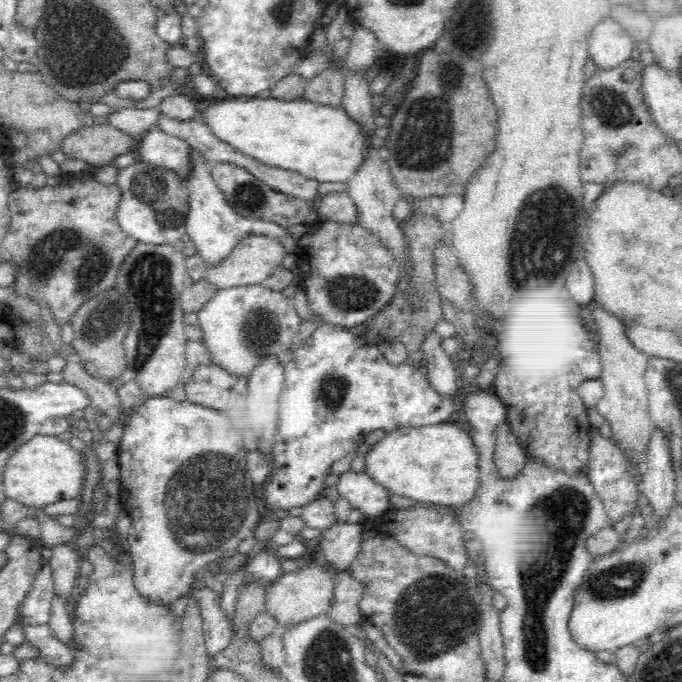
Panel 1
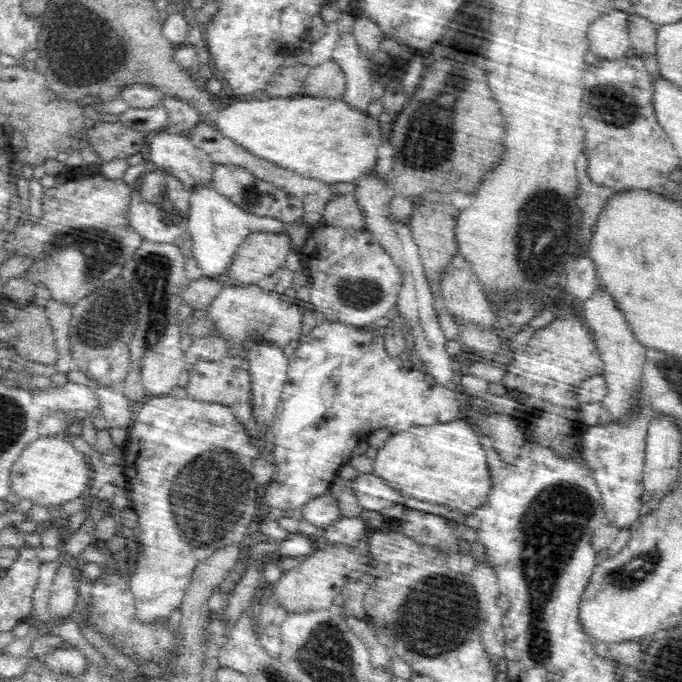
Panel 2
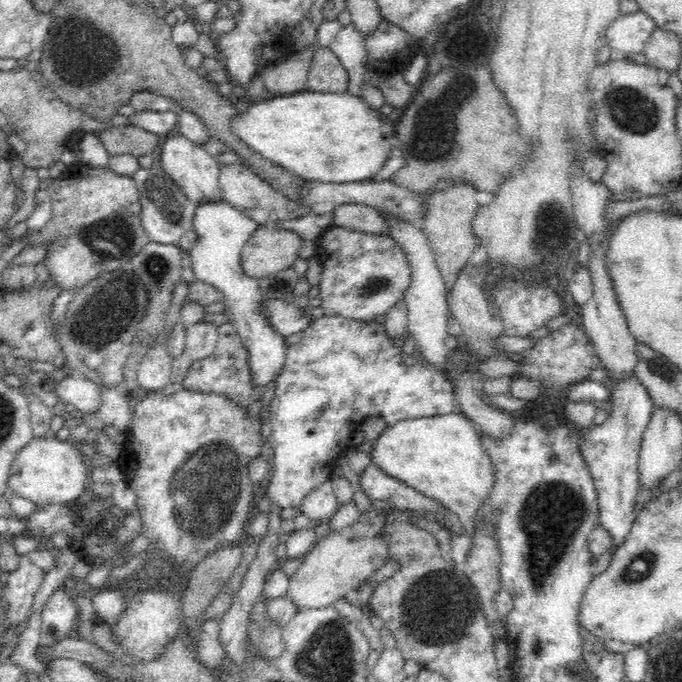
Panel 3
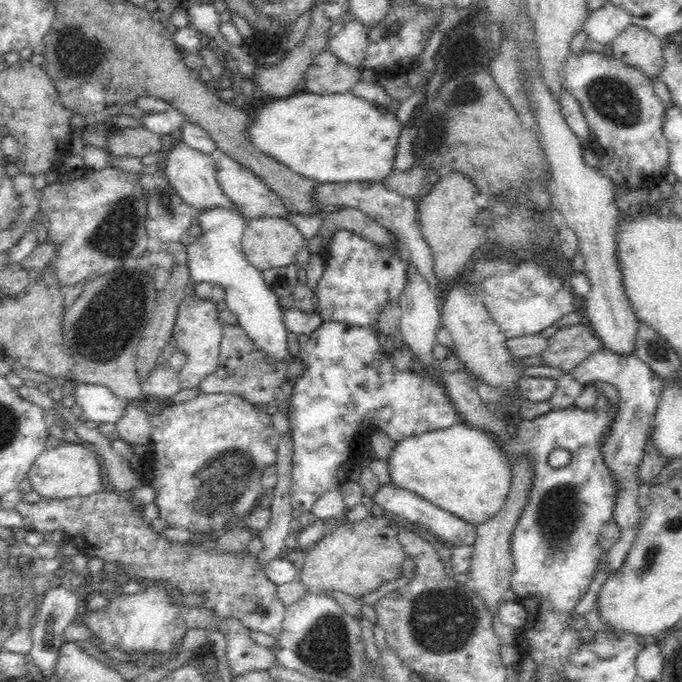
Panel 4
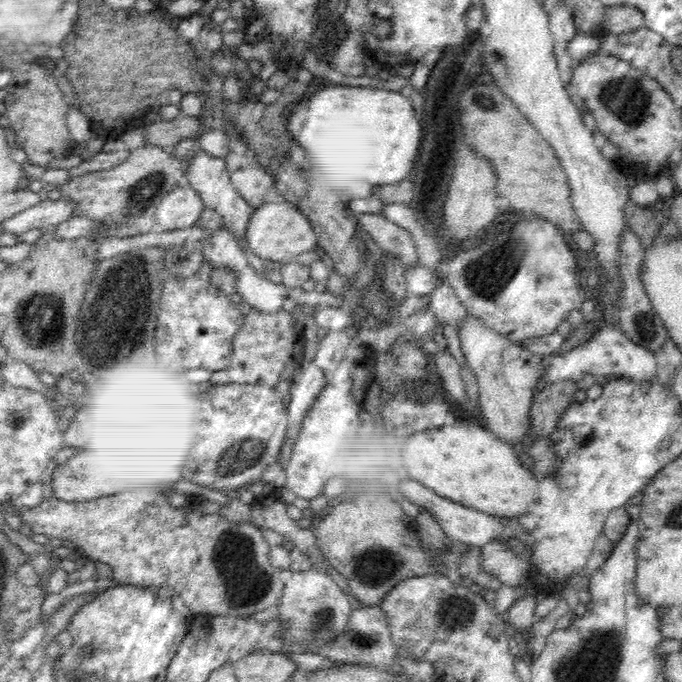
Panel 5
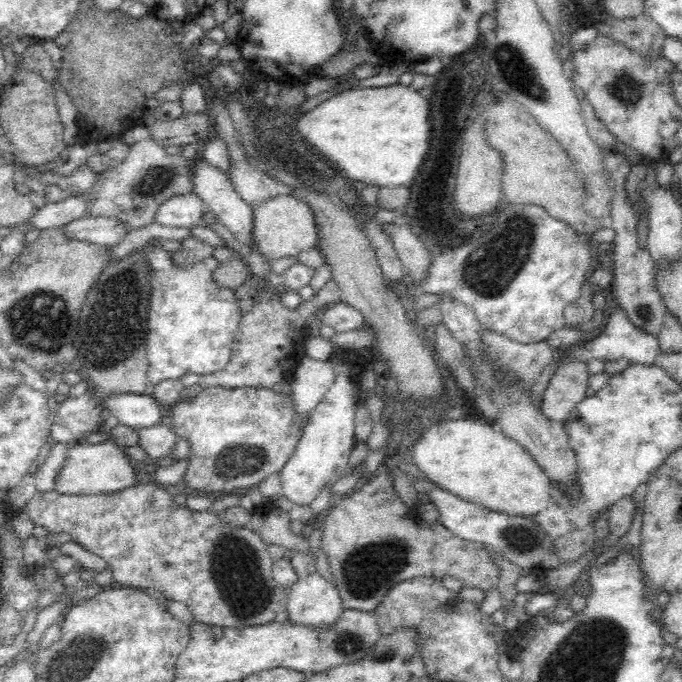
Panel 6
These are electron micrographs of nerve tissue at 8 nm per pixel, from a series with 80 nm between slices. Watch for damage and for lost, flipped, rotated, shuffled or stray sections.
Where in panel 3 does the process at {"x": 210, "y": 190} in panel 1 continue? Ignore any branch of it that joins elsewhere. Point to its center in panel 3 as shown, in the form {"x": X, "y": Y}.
{"x": 222, "y": 231}

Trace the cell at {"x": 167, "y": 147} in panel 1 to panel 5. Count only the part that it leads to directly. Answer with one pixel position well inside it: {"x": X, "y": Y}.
{"x": 207, "y": 175}

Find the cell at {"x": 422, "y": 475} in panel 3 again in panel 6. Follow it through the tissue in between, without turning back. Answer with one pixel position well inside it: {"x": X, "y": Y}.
{"x": 467, "y": 458}

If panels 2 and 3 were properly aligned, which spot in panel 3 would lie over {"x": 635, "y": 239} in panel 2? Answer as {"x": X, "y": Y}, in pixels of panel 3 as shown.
{"x": 638, "y": 251}

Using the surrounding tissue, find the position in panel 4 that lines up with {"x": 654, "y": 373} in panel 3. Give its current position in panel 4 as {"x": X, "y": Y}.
{"x": 660, "y": 367}

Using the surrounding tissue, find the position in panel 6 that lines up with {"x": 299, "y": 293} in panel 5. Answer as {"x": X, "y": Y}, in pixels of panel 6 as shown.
{"x": 296, "y": 295}

